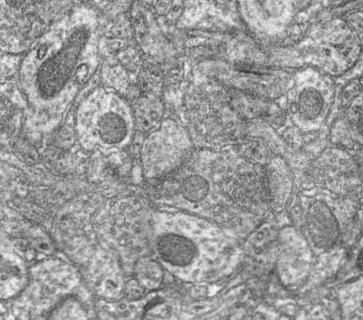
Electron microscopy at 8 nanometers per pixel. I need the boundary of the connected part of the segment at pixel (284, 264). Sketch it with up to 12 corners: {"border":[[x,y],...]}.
{"border":[[294,225],[279,230],[275,272],[288,289],[307,279],[315,255]]}

